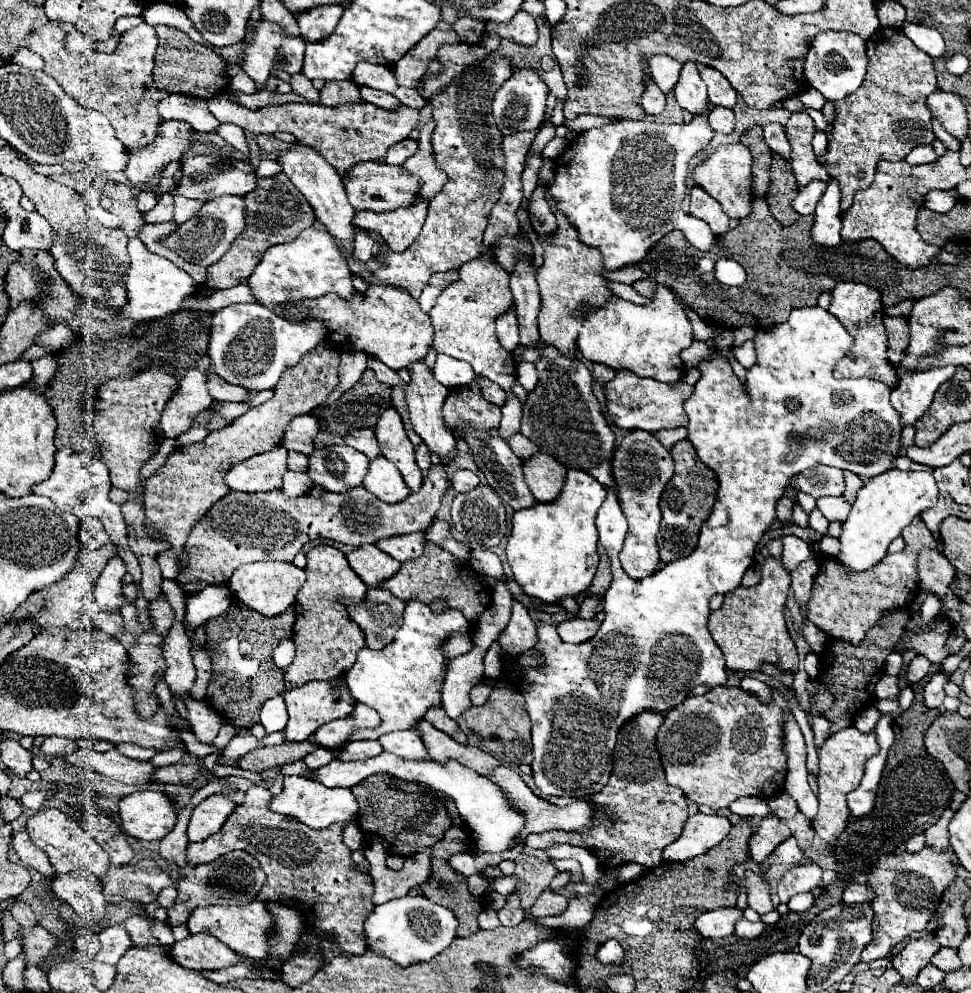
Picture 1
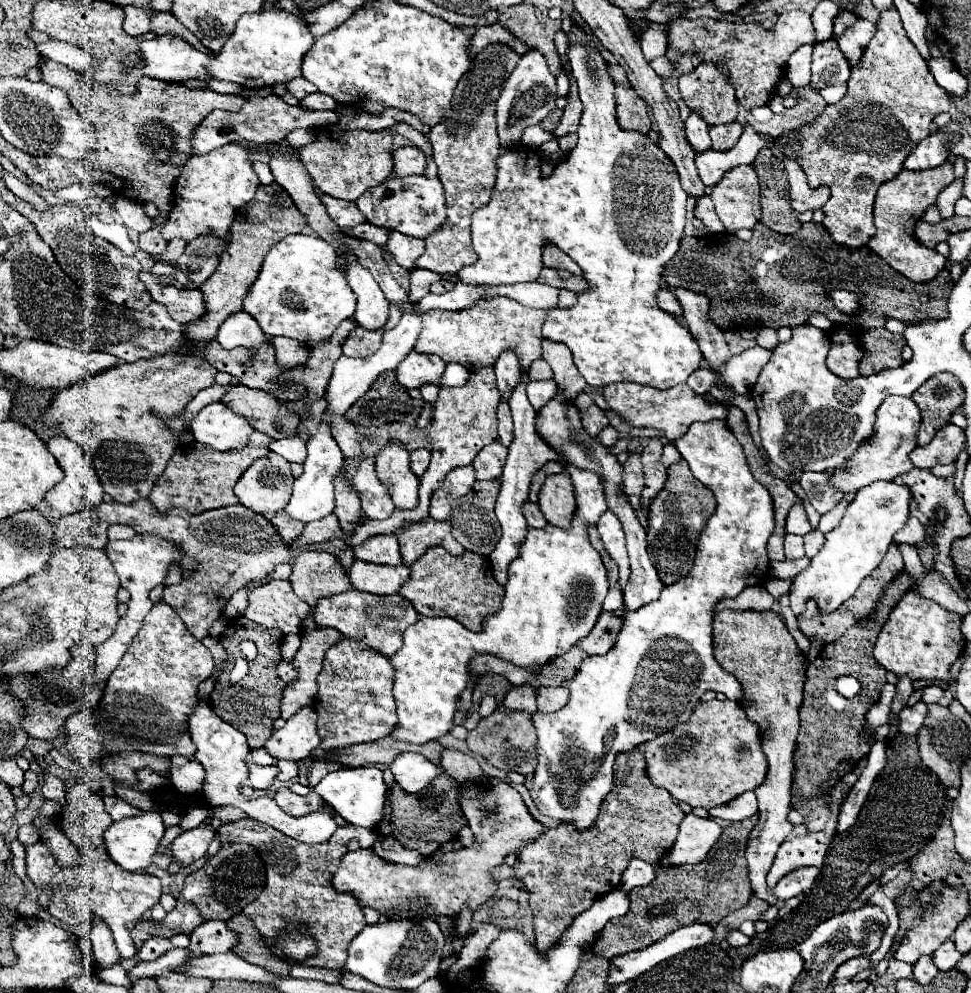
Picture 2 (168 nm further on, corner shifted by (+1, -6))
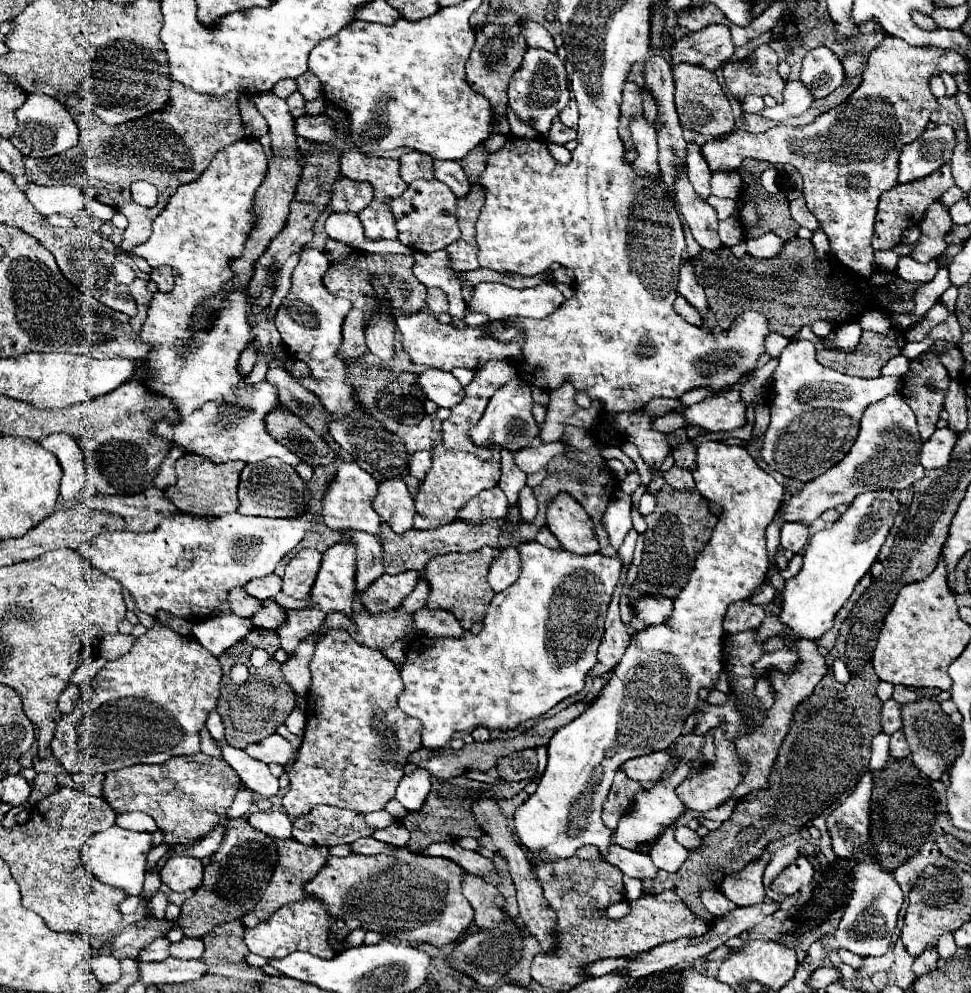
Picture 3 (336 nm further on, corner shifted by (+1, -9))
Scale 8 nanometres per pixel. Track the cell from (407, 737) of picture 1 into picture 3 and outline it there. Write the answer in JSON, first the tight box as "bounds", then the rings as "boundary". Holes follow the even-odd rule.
{"bounds":[395,768,431,812],"boundary":[[[417,768],[415,772],[403,776],[401,784],[397,786],[395,798],[397,798],[409,812],[421,810],[421,806],[423,806],[423,802],[425,802],[425,798],[427,798],[429,786],[431,786],[431,776],[427,774],[427,770]]]}

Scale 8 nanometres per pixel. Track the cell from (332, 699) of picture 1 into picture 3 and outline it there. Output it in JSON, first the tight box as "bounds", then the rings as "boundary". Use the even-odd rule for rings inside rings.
{"bounds":[243,734,297,766],"boundary":[[[271,734],[267,738],[263,738],[261,742],[257,744],[251,744],[251,746],[245,746],[243,748],[251,758],[259,760],[259,762],[265,762],[265,764],[271,764],[271,762],[277,762],[281,766],[285,766],[289,762],[289,758],[293,754],[297,754],[293,750],[293,746],[281,738],[279,734]]]}

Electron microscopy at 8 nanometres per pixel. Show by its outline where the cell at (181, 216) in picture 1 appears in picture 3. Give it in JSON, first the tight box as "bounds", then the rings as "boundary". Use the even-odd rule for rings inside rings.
{"bounds":[151,268,173,292],"boundary":[[[155,268],[151,272],[151,280],[157,284],[157,290],[159,292],[171,292],[173,288],[173,274],[167,270],[167,268]]]}

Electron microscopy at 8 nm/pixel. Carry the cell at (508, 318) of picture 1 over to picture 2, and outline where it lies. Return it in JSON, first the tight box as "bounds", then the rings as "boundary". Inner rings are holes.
{"bounds":[495,351,519,401],"boundary":[[[503,351],[495,363],[497,375],[497,389],[501,391],[501,399],[507,401],[507,395],[513,391],[515,383],[519,381],[519,361],[513,351]]]}

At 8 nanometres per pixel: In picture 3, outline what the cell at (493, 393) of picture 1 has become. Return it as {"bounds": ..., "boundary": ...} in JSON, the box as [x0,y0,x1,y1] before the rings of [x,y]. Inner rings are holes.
{"bounds":[499,450,527,506],"boundary":[[[503,450],[501,452],[501,464],[503,464],[503,474],[501,474],[499,488],[505,492],[505,496],[509,500],[509,506],[515,506],[517,504],[519,490],[525,486],[527,476],[525,476],[525,472],[521,472],[513,464],[513,454],[509,450]]]}

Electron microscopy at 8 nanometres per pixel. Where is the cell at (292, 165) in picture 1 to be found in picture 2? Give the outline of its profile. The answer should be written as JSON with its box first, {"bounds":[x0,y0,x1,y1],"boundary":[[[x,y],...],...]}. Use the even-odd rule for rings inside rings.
{"bounds":[339,245,389,329],"boundary":[[[345,245],[339,251],[339,261],[343,263],[349,287],[357,295],[355,321],[367,329],[381,329],[389,317],[389,301],[385,299],[383,291],[379,291],[379,285],[373,281],[373,275]]]}

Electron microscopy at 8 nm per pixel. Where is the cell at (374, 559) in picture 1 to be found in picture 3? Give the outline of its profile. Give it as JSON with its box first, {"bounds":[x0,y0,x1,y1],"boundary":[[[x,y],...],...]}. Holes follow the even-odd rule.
{"bounds":[361,570,419,614],"boundary":[[[413,570],[399,572],[395,576],[389,576],[389,574],[379,576],[361,594],[363,606],[371,614],[383,614],[383,612],[397,610],[403,604],[403,598],[407,598],[415,588],[415,574],[419,578],[419,572],[413,572]]]}

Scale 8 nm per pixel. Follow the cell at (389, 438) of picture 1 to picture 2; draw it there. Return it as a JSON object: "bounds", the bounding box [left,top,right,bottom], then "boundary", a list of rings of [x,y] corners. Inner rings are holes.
{"bounds":[375,441,419,509],"boundary":[[[387,441],[375,455],[377,475],[387,485],[395,507],[411,509],[417,503],[419,477],[409,467],[409,451],[399,441]]]}

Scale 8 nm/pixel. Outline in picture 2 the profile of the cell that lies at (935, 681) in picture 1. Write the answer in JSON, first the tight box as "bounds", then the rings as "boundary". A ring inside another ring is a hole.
{"bounds":[899,701,927,735],"boundary":[[[919,701],[913,707],[905,707],[899,713],[899,717],[901,717],[899,731],[905,733],[905,735],[915,735],[919,731],[919,727],[923,725],[925,717],[927,717],[927,703],[925,701]]]}

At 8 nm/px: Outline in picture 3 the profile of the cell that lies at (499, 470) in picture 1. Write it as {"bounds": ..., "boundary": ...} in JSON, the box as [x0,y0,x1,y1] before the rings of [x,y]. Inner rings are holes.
{"bounds":[537,528,561,550],"boundary":[[[543,528],[543,530],[537,534],[537,542],[543,544],[543,546],[547,546],[547,548],[553,548],[553,550],[559,550],[559,548],[561,548],[561,544],[559,544],[557,538],[549,532],[549,528]]]}

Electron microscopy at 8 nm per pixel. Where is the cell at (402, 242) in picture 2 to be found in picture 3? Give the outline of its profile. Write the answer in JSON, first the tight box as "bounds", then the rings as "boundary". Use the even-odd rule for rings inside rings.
{"bounds":[413,250,467,328],"boundary":[[[447,250],[423,254],[423,252],[413,252],[417,264],[413,266],[413,272],[421,284],[427,288],[441,288],[443,294],[449,300],[449,310],[447,314],[451,316],[451,326],[455,328],[467,328],[465,324],[465,314],[467,306],[461,296],[461,280],[459,274],[449,266],[451,256]]]}

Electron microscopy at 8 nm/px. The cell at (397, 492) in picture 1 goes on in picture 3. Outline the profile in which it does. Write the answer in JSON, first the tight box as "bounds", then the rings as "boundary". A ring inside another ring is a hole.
{"bounds":[321,460,381,534],"boundary":[[[353,460],[343,462],[335,470],[335,478],[327,484],[327,490],[323,494],[323,500],[321,500],[323,522],[331,530],[361,530],[361,532],[377,534],[381,526],[379,514],[371,510],[371,502],[375,494],[377,494],[377,482],[371,480],[371,476],[365,470],[359,470],[359,466],[355,466]]]}

